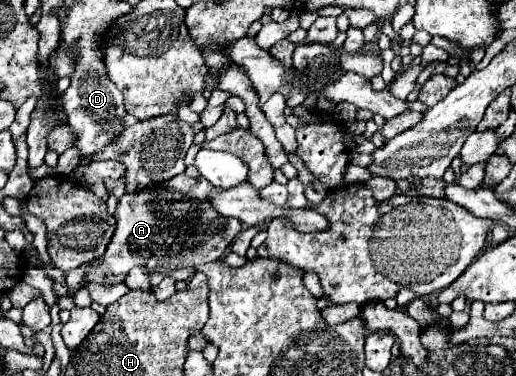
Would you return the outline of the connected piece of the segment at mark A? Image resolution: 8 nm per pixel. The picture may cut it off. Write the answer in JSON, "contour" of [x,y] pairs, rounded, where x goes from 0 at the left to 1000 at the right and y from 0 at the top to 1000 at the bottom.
{"contour":[[[343,465],[320,492],[289,497],[266,519],[238,519],[223,561],[223,620],[196,699],[207,747],[234,753],[266,705],[339,721],[428,689],[471,604],[463,582],[432,577],[405,551],[397,519],[409,497],[413,492],[393,471],[370,476],[362,465]]]}

